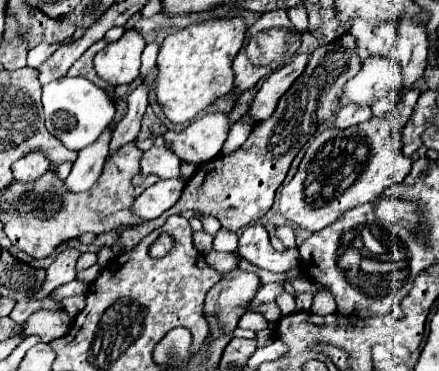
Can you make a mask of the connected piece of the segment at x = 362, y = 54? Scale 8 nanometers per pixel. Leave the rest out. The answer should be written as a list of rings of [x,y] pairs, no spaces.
[[[361,19],[351,23],[351,35],[355,37],[355,51],[361,61],[373,55],[391,55],[397,41],[397,29],[391,23],[371,27]]]

